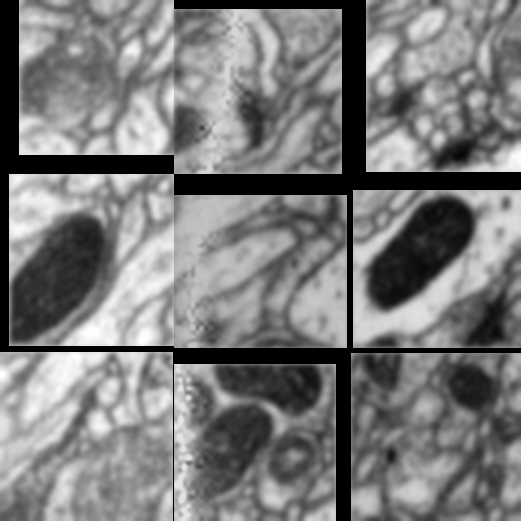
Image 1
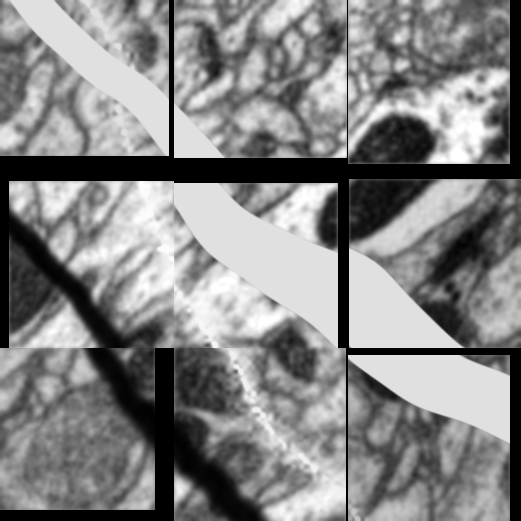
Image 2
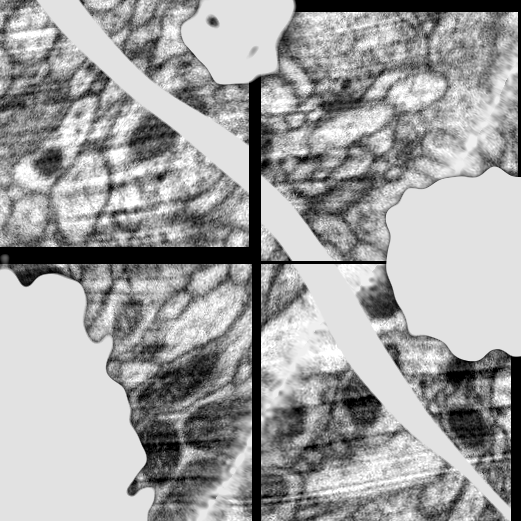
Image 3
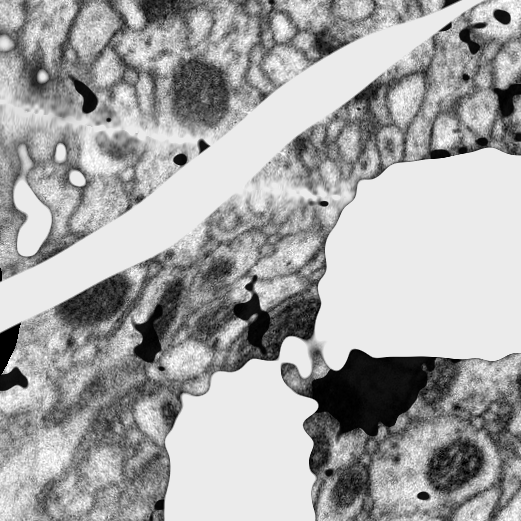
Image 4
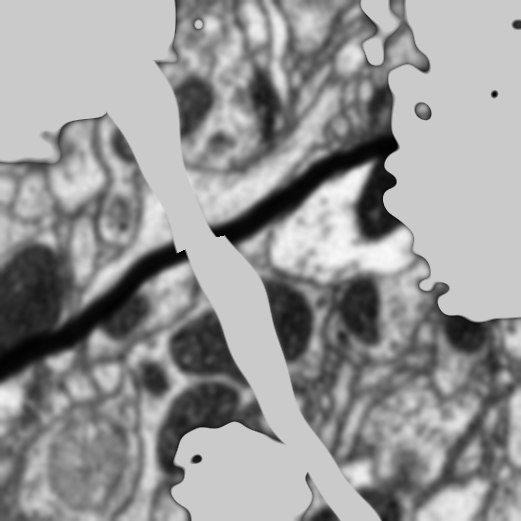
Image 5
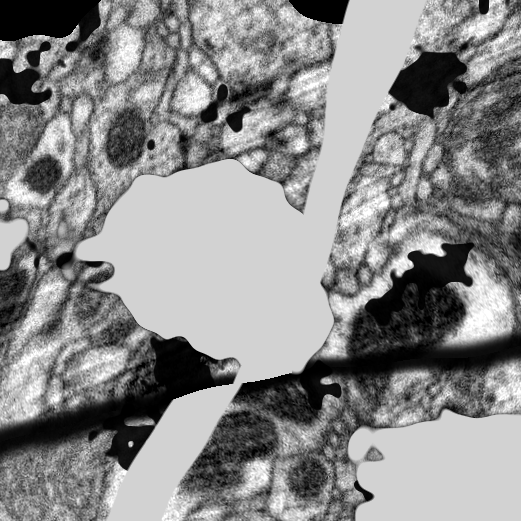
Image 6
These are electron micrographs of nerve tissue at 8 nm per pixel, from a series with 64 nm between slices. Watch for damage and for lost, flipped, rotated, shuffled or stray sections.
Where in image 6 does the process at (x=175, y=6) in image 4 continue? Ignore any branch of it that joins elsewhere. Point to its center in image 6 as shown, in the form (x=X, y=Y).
(x=124, y=155)

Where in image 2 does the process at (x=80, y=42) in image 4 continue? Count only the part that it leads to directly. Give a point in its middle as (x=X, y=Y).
(x=14, y=27)

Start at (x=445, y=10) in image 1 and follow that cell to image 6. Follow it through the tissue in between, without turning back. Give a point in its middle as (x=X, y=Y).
(x=315, y=85)

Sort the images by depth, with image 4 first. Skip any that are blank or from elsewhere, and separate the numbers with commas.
4, 6, 3, 2, 1, 5

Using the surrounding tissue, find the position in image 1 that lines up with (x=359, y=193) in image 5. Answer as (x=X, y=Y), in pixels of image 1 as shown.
(x=378, y=259)

